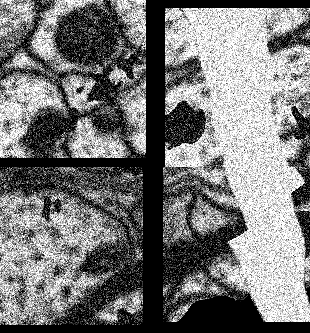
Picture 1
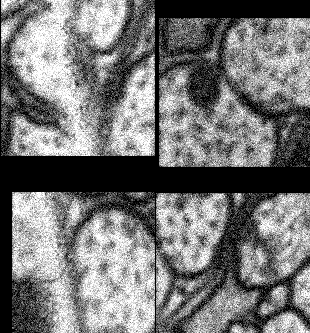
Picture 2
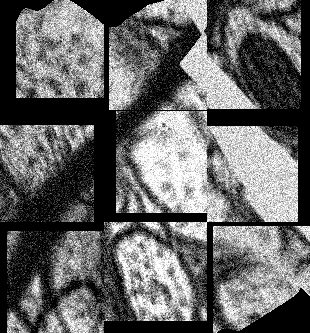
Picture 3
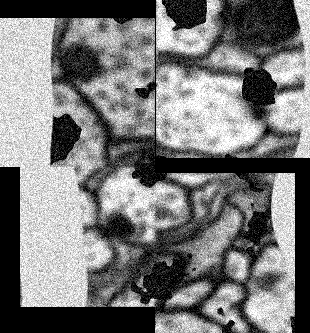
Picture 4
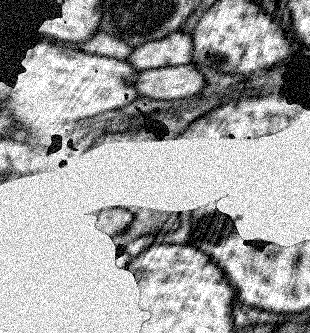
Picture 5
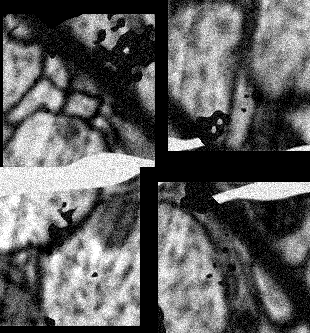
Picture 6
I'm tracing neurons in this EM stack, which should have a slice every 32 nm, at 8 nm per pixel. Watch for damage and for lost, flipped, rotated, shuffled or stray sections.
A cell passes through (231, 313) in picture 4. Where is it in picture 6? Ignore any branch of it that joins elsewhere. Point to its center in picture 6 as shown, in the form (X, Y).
(42, 97)

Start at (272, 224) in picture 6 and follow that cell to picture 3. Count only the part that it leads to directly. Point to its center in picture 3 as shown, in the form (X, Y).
(274, 68)

